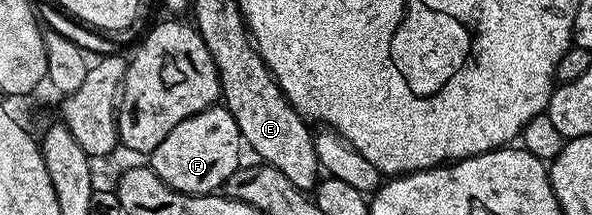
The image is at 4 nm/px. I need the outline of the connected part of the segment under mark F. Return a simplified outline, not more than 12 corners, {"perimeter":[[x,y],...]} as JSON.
{"perimeter":[[224,106],[179,122],[151,167],[183,194],[213,194],[242,167]]}

